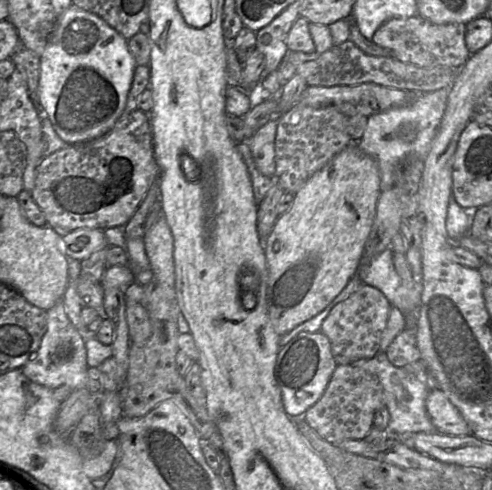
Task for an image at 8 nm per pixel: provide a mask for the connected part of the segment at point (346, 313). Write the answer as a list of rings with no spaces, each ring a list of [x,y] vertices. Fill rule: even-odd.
[[[363,284],[332,308],[323,321],[320,332],[329,340],[337,364],[351,364],[359,359],[369,359],[380,351],[391,307],[390,301],[379,289]]]

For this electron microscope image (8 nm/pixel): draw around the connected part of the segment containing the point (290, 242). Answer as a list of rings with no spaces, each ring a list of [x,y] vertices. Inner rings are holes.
[[[353,143],[314,173],[295,193],[291,208],[278,217],[263,244],[268,268],[268,314],[279,336],[323,311],[357,274],[376,217],[380,193],[380,171],[376,160],[362,152],[358,143]]]

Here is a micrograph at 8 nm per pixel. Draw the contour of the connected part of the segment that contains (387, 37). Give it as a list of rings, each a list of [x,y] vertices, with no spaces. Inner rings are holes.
[[[419,16],[388,20],[376,30],[372,42],[388,49],[395,59],[423,68],[445,66],[460,69],[471,56],[465,44],[464,24],[434,24]]]

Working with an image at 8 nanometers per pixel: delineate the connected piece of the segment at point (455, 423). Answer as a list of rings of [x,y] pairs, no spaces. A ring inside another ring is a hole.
[[[440,389],[428,393],[426,410],[437,433],[456,437],[471,434],[467,422]]]

